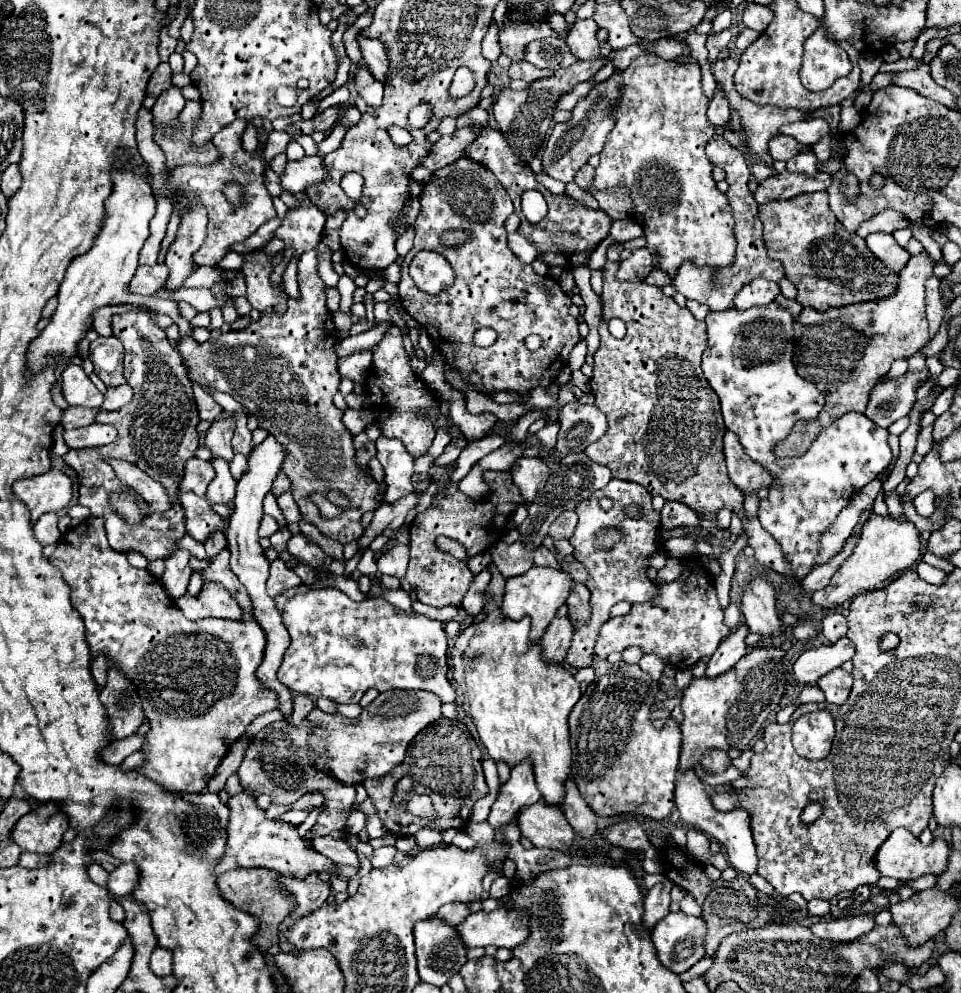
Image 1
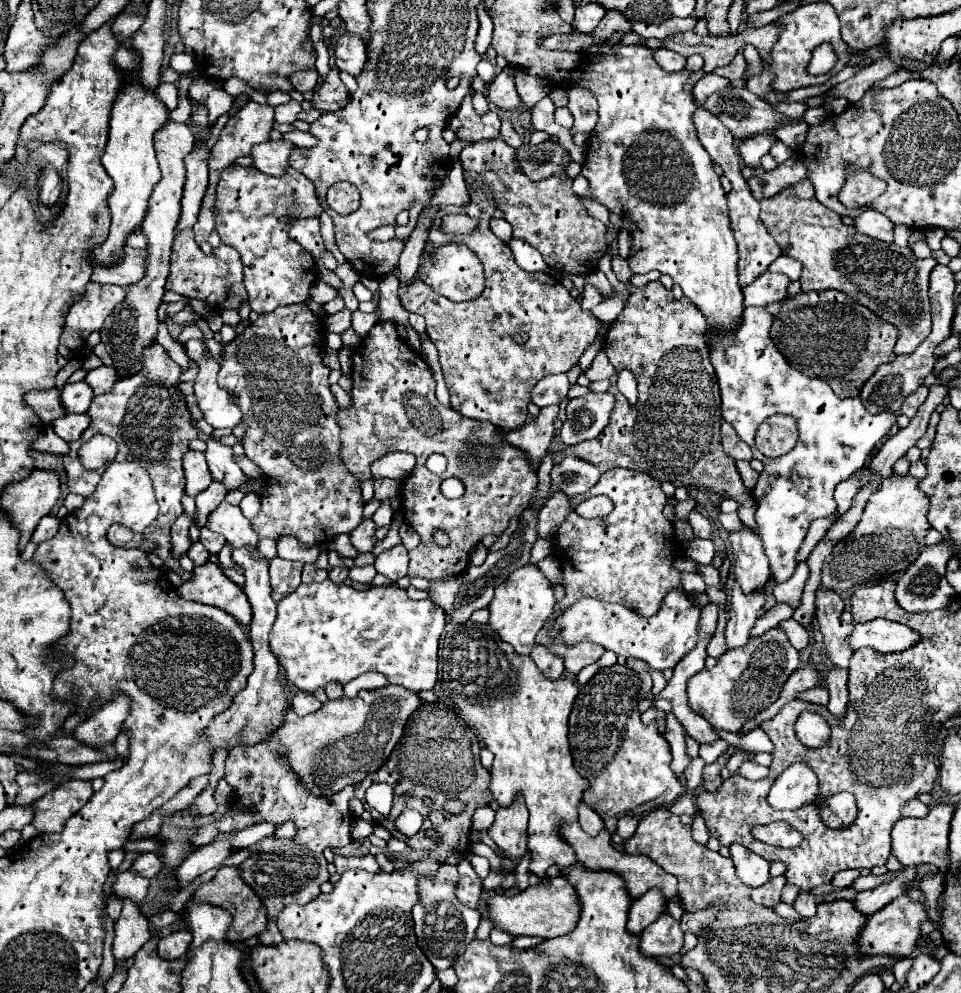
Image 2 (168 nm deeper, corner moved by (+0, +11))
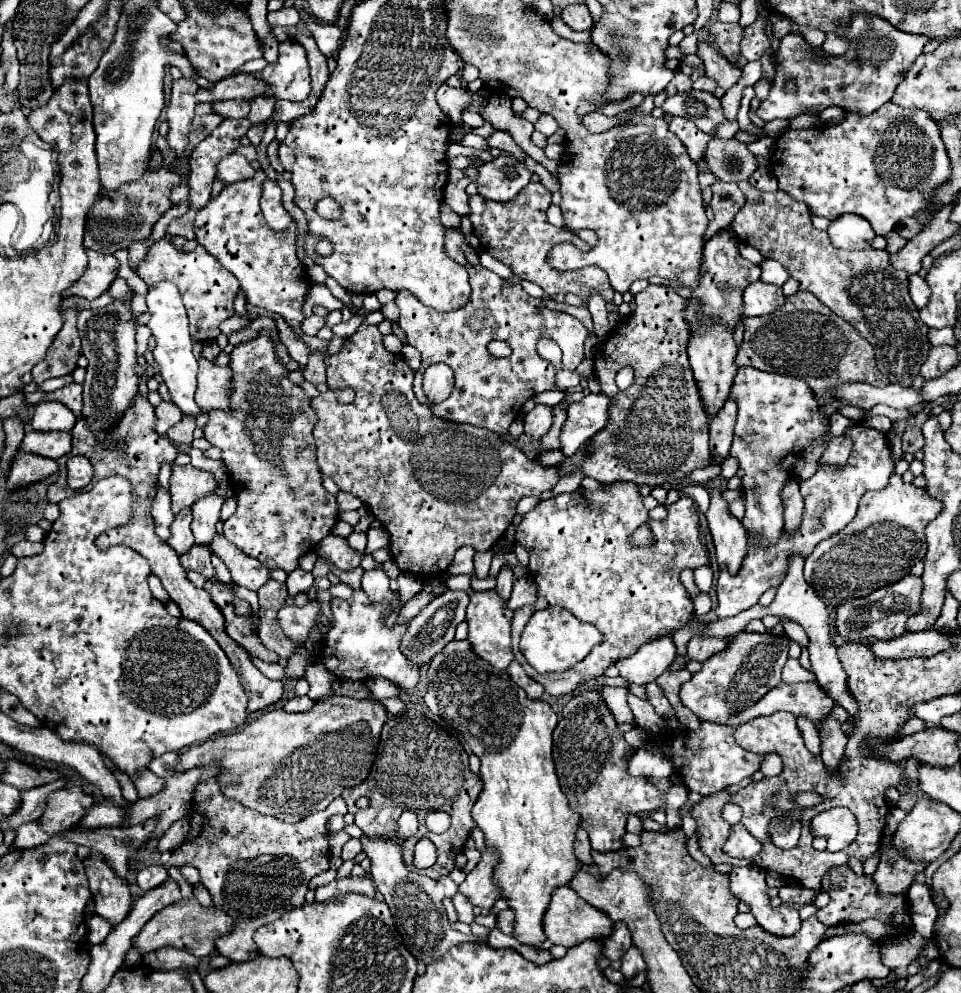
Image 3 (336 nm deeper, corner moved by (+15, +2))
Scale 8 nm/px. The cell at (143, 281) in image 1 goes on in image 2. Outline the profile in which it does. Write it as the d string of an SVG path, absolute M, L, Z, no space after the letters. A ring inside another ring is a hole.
M127 248L125 258L115 264L115 268L95 268L91 282L97 284L117 284L117 286L129 286L145 276L145 262L147 262L147 250L137 250L137 248Z

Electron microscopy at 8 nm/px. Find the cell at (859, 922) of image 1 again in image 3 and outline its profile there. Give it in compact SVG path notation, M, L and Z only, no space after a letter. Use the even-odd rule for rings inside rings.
M892 837L884 839L880 851L882 851L880 865L878 865L876 873L872 875L880 893L900 893L900 891L908 889L910 883L914 881L916 873L920 873L928 867L928 865L916 865L916 863L904 861L904 857L900 857L900 853L896 853L896 849L892 849Z

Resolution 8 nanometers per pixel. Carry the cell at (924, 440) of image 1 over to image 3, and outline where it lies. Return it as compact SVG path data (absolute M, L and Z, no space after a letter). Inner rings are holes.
M916 413L908 419L906 423L906 431L902 435L902 449L904 453L916 453L924 447L924 435L922 435L922 425L924 421L930 417L930 413Z

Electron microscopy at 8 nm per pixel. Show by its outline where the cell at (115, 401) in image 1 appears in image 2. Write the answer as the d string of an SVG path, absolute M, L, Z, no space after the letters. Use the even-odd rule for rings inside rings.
M99 366L95 370L89 370L89 374L85 376L87 384L93 388L95 394L103 394L109 392L113 388L113 384L117 382L115 376L115 368L113 366Z

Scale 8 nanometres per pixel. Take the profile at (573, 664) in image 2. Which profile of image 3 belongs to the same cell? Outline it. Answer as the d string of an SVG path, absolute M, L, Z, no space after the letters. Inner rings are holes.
M622 481L622 483L606 485L604 491L578 489L572 493L562 493L548 501L540 501L530 513L524 515L522 523L516 527L516 533L514 533L516 543L526 547L530 553L528 575L536 583L538 601L534 605L524 605L514 611L514 617L512 617L514 659L524 667L528 677L544 685L548 695L558 697L558 695L572 693L584 681L604 675L604 671L610 665L614 665L616 661L624 657L630 657L630 653L636 653L640 645L656 637L662 637L664 633L670 635L672 631L686 625L694 617L692 599L688 597L684 585L680 583L680 573L684 569L694 571L696 567L710 563L708 551L700 541L700 521L698 521L698 511L694 501L682 495L675 503L668 505L668 517L664 521L650 521L652 533L656 535L656 545L654 545L656 551L642 551L628 543L628 537L638 527L638 523L646 523L646 521L648 521L648 511L644 509L638 486L632 482ZM548 607L566 607L576 619L584 619L586 623L596 625L602 633L602 643L596 645L586 655L586 659L580 661L574 669L568 669L564 673L540 675L528 667L524 655L518 649L518 641L524 631L524 625L532 617L532 611L540 611Z

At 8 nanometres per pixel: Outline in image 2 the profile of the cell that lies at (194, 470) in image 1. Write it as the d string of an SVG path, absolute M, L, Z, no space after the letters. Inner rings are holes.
M189 450L183 456L183 470L185 470L185 494L195 498L211 484L211 472L207 472L207 460L203 452Z

